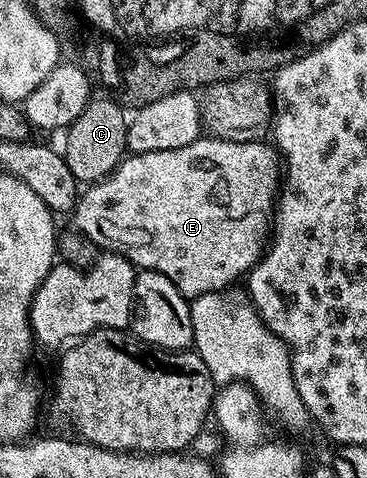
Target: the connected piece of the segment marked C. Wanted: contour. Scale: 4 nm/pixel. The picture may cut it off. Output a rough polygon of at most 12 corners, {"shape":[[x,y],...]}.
{"shape":[[92,98],[66,128],[61,154],[80,184],[107,178],[128,154],[128,116]]}

